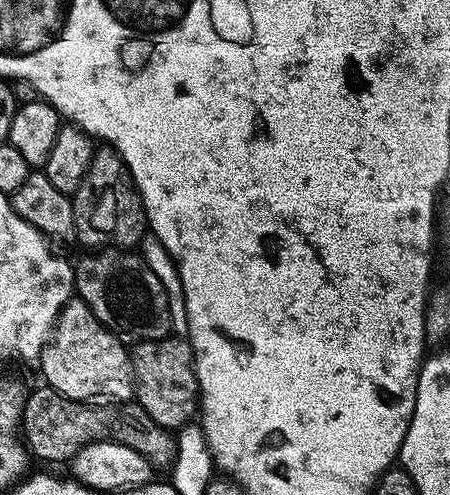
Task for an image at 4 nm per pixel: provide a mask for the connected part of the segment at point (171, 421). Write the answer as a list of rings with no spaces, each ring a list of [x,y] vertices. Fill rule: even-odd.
[[[165,337],[163,341],[142,341],[133,346],[132,364],[137,381],[136,401],[155,425],[178,431],[195,420],[200,409],[198,376],[194,370],[194,351],[189,340]]]

